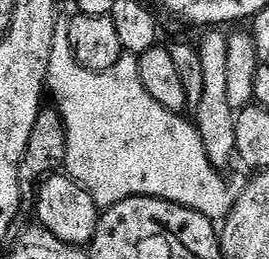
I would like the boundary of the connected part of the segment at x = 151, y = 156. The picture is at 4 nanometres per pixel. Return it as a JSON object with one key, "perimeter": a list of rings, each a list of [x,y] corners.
{"perimeter":[[[66,20],[59,21],[58,27],[54,30],[54,43],[52,44],[52,56],[48,64],[48,72],[46,73],[46,84],[48,94],[54,97],[53,105],[62,113],[62,119],[66,125],[66,135],[68,136],[68,152],[66,153],[65,173],[74,181],[82,185],[86,191],[92,196],[92,200],[99,208],[109,208],[120,204],[121,201],[128,200],[130,197],[152,197],[162,198],[164,201],[174,202],[176,205],[187,206],[194,209],[198,213],[210,218],[215,224],[221,224],[226,221],[226,217],[234,211],[236,201],[236,190],[233,190],[228,183],[225,182],[223,171],[216,169],[212,164],[212,160],[208,160],[208,152],[202,143],[202,137],[198,131],[197,125],[193,121],[190,122],[181,113],[164,108],[160,104],[156,104],[156,100],[152,100],[152,96],[148,96],[148,92],[144,88],[144,84],[140,80],[140,68],[138,67],[138,58],[133,54],[123,53],[122,58],[111,70],[89,70],[81,66],[74,58],[74,53],[70,47],[70,22]]]}

